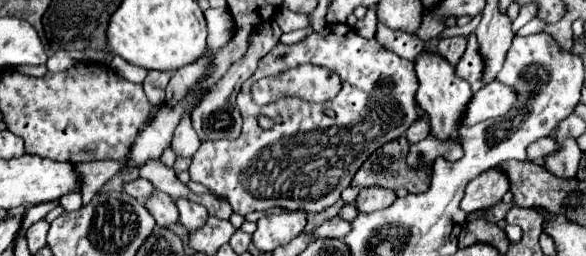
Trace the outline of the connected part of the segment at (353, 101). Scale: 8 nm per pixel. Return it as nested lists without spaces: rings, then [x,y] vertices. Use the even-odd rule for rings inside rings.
[[[328,23],[320,33],[312,33],[310,37],[306,37],[296,45],[278,43],[266,57],[260,59],[258,69],[250,79],[244,81],[238,95],[238,109],[244,117],[242,135],[234,141],[228,141],[228,157],[226,157],[226,141],[204,141],[196,151],[196,155],[192,157],[192,165],[188,173],[192,181],[202,183],[216,195],[226,197],[234,213],[238,215],[248,215],[252,211],[264,211],[272,207],[284,207],[290,211],[306,211],[306,213],[324,211],[340,199],[340,193],[350,185],[352,175],[356,175],[356,171],[362,167],[368,155],[372,155],[372,151],[404,135],[404,131],[418,119],[416,99],[414,99],[416,87],[418,81],[412,61],[398,57],[390,49],[384,49],[376,39],[360,37],[354,29],[350,29],[344,23],[336,23],[336,25]],[[302,63],[316,63],[334,69],[342,81],[340,97],[328,101],[326,105],[314,105],[292,97],[266,107],[258,107],[252,103],[250,85],[254,81],[268,75],[276,75],[280,71],[286,71]],[[324,109],[332,109],[336,117],[328,117]],[[260,115],[270,117],[274,125],[270,129],[262,129],[256,119]]]

